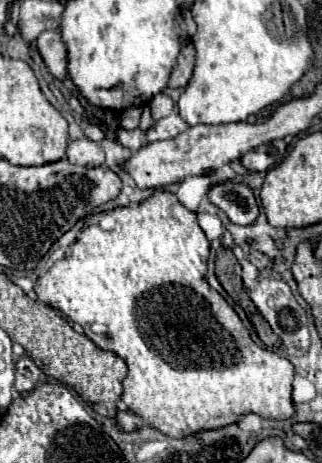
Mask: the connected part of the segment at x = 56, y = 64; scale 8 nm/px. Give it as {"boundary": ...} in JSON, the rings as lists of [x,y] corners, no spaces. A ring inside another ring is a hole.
{"boundary":[[[48,30],[40,34],[38,50],[52,76],[66,80],[68,78],[68,48],[58,30]]]}

